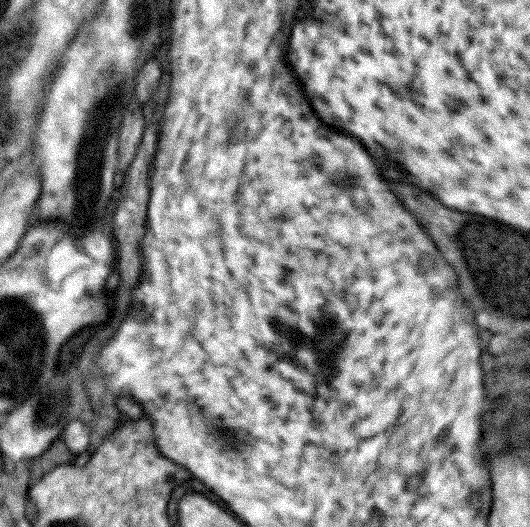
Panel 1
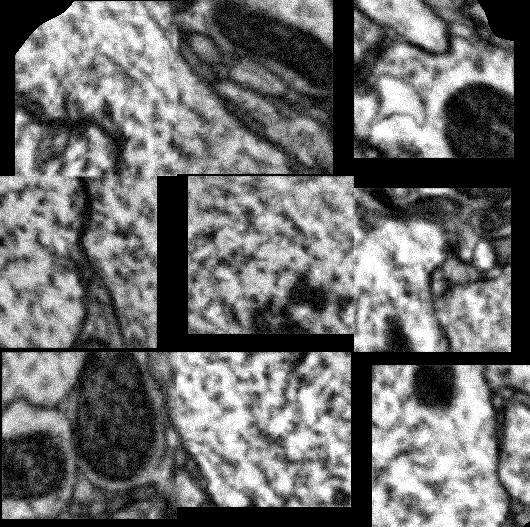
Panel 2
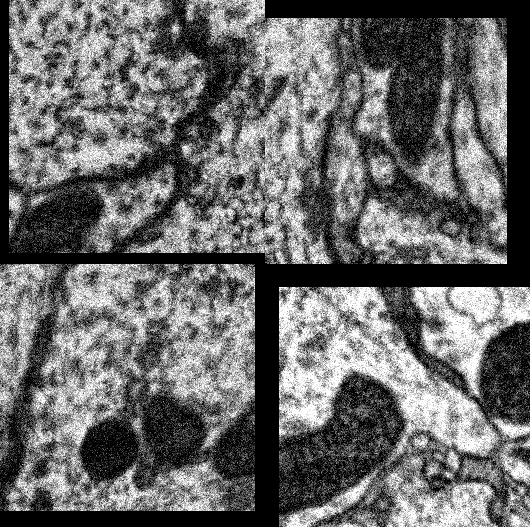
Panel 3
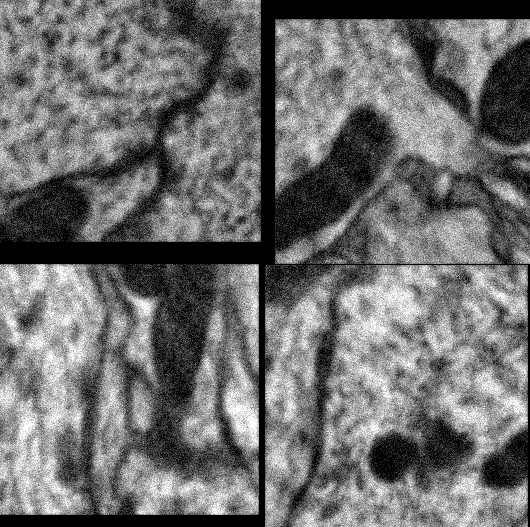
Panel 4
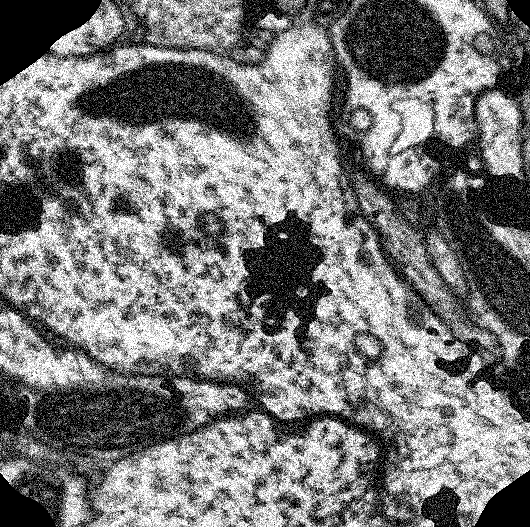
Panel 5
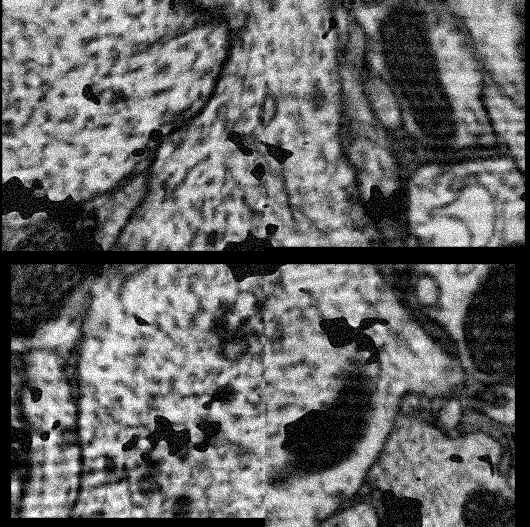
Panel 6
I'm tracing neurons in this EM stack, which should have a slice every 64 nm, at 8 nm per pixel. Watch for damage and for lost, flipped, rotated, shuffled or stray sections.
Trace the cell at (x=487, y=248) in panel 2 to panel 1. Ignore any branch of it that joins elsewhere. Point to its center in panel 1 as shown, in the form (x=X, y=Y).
(x=76, y=436)

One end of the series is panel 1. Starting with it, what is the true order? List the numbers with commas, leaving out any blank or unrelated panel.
1, 2, 6, 5, 4, 3

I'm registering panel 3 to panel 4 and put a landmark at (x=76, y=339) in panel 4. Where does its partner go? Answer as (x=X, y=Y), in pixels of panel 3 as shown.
(x=311, y=119)

